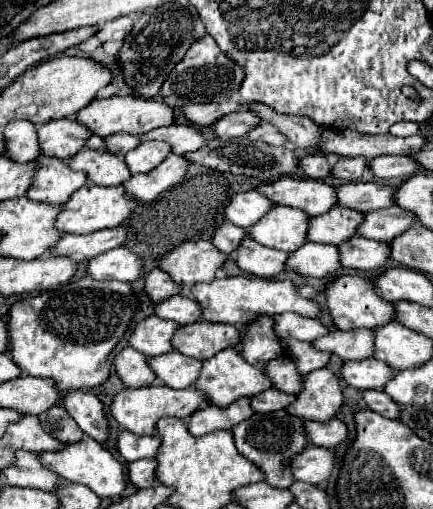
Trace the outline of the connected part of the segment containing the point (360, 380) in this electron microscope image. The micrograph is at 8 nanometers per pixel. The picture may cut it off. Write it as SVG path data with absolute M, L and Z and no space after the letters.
M379 359L365 361L345 361L341 369L341 377L347 385L357 389L385 389L385 385L395 377L395 369L385 365Z

